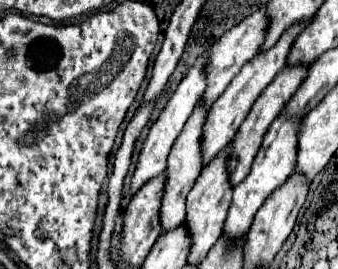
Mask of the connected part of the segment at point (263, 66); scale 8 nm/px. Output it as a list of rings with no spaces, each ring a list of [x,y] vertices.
[[[312,18],[302,20],[302,24],[292,24],[280,38],[278,44],[274,44],[274,48],[268,48],[264,52],[258,52],[258,56],[254,56],[248,64],[242,66],[242,70],[238,72],[238,76],[230,82],[230,86],[224,90],[224,94],[212,104],[206,126],[204,126],[204,138],[202,138],[202,148],[204,148],[204,164],[208,164],[226,144],[230,144],[230,140],[236,136],[242,120],[246,120],[250,108],[254,106],[256,98],[262,94],[262,90],[272,82],[272,78],[286,66],[286,52],[290,52],[290,44],[294,44],[294,36],[298,36],[298,32],[302,32],[302,28],[306,28],[306,24]]]

